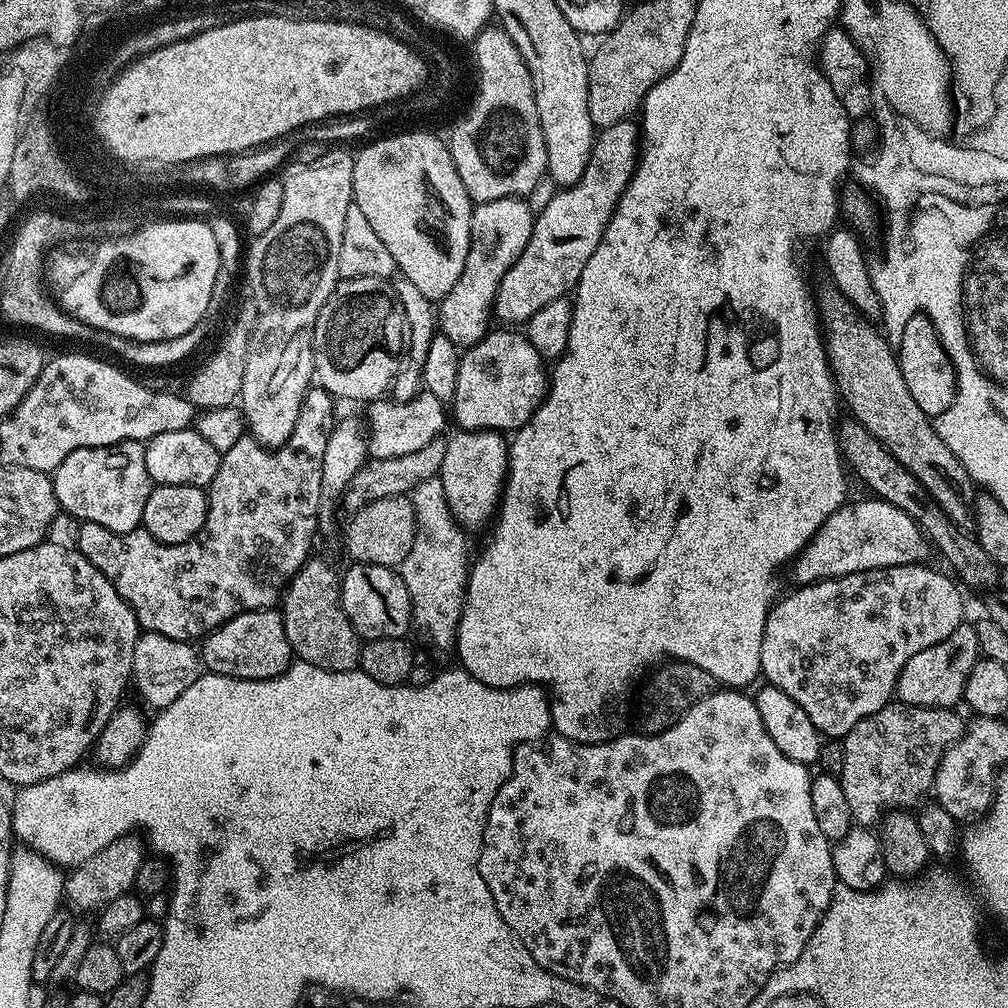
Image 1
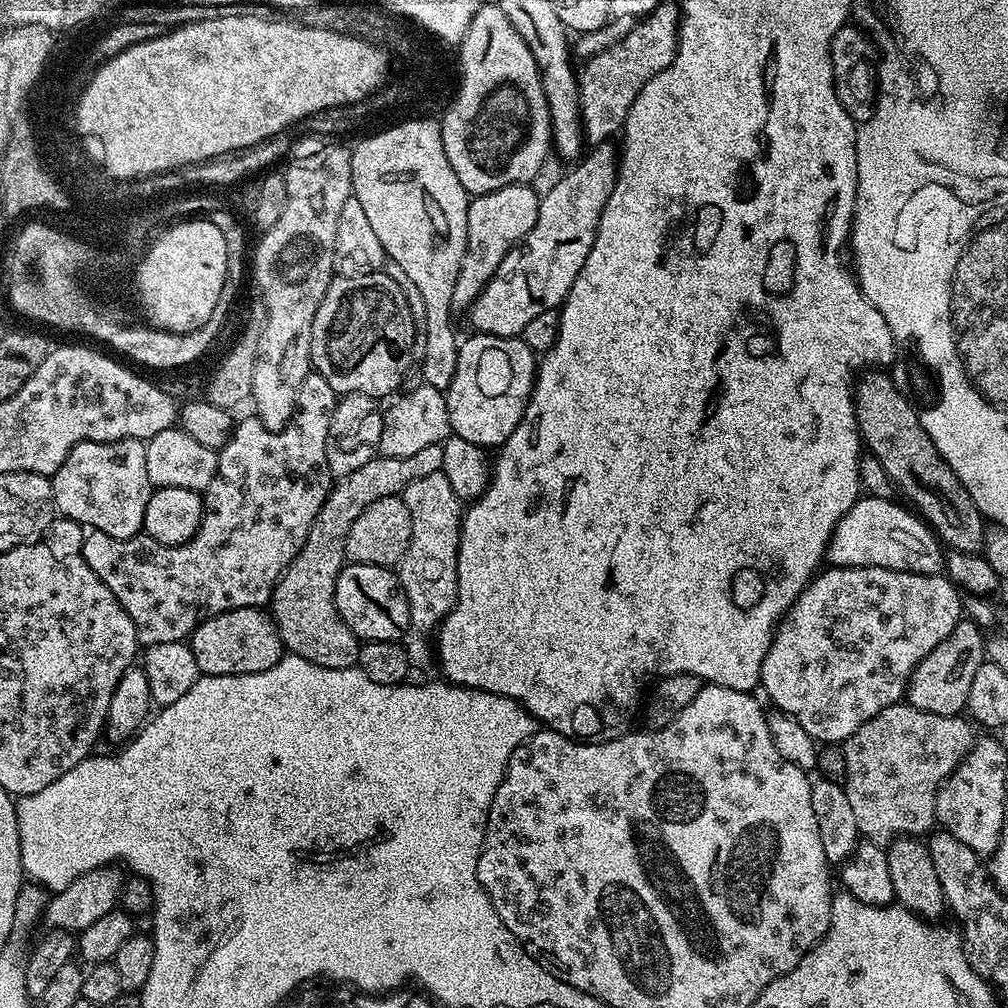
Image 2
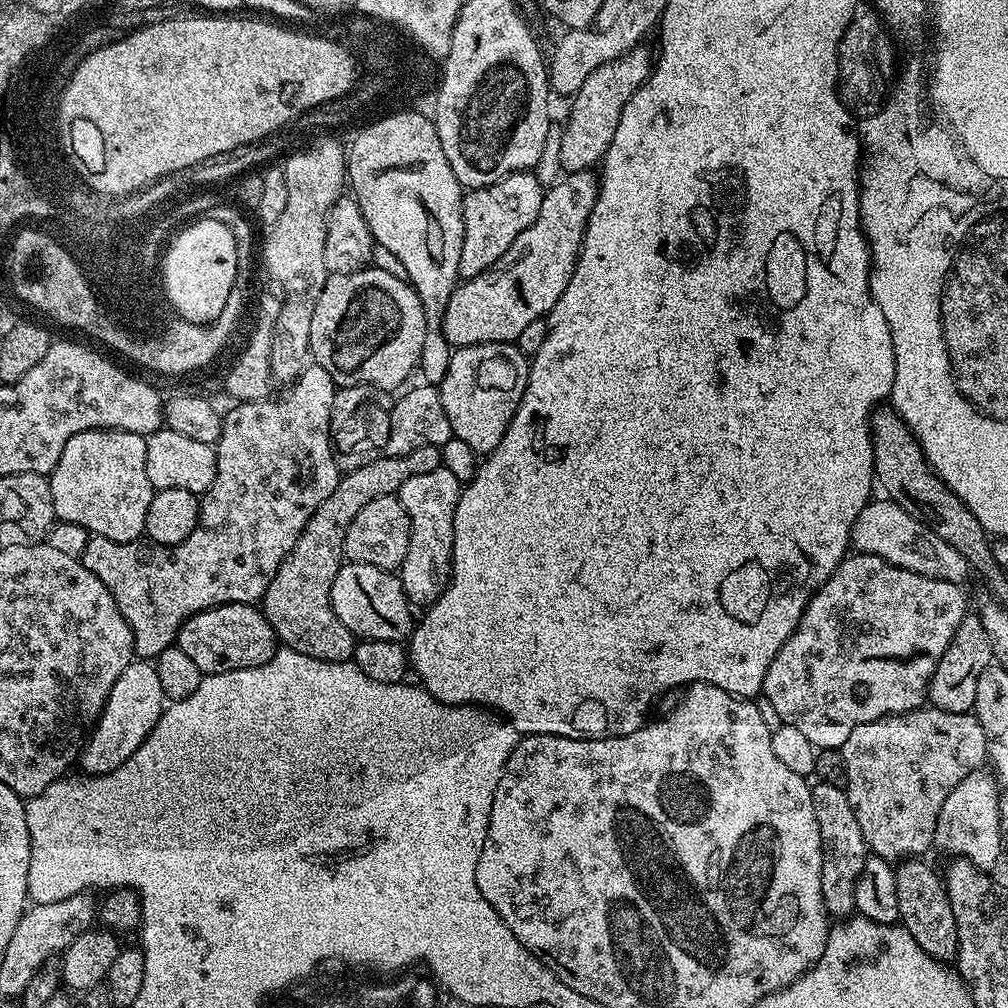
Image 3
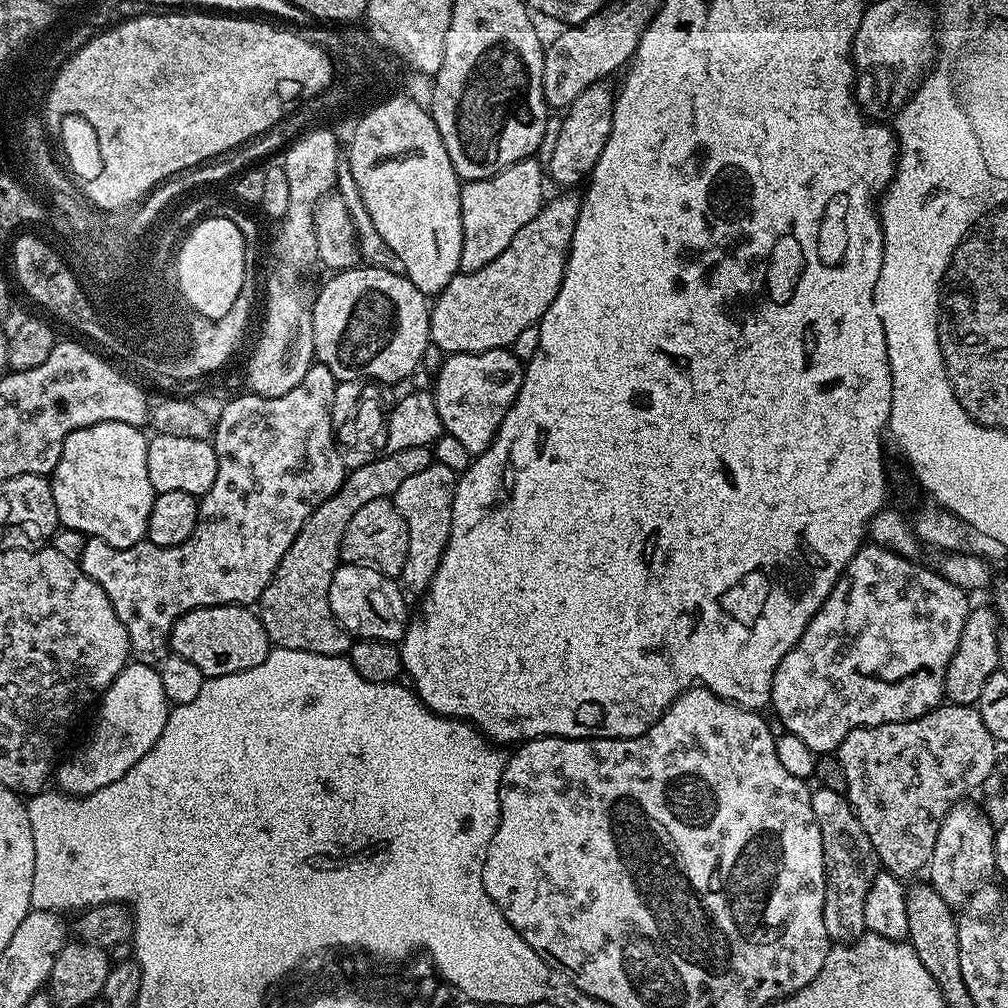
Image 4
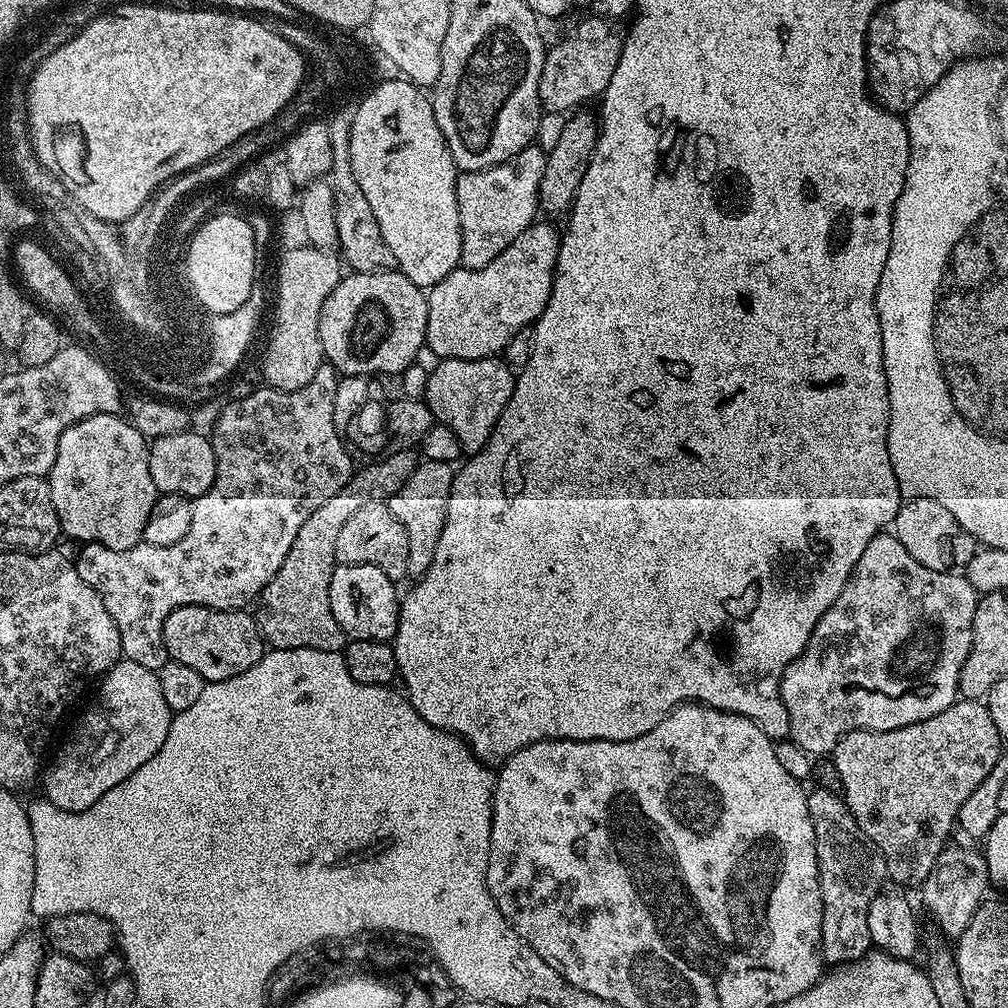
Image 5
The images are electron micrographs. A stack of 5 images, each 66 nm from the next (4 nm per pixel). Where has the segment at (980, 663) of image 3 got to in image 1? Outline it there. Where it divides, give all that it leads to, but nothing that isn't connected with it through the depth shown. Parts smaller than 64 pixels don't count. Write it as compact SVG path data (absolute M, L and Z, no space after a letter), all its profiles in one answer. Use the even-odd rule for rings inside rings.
M968 622L961 624L942 642L926 646L919 654L914 654L898 674L895 699L902 704L922 706L923 708L957 707L964 699L964 687L970 678L970 670L981 659L980 643L975 627Z

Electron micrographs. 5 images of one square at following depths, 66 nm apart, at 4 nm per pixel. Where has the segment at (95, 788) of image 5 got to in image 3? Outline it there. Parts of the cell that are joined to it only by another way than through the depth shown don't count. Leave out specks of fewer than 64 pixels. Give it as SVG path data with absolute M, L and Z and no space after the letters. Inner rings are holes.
M144 658L133 659L126 670L122 670L118 682L114 682L114 690L110 690L106 706L102 710L100 719L97 720L94 729L94 740L96 736L96 768L90 764L87 766L85 773L87 775L104 774L106 772L117 770L136 750L146 742L150 730L158 722L158 718L166 711L166 697L162 690L162 682L158 682L158 670L155 663L149 662Z

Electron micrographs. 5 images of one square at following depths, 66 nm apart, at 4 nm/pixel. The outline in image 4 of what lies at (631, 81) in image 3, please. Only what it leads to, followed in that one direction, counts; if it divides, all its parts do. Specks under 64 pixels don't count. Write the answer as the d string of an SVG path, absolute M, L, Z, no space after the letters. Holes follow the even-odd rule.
M601 82L582 90L578 98L559 117L560 129L558 143L555 144L553 157L546 163L546 176L549 181L561 184L561 189L572 190L575 184L583 185L591 177L598 158L602 158L602 150L606 146L606 138L610 138L612 125L613 89Z

